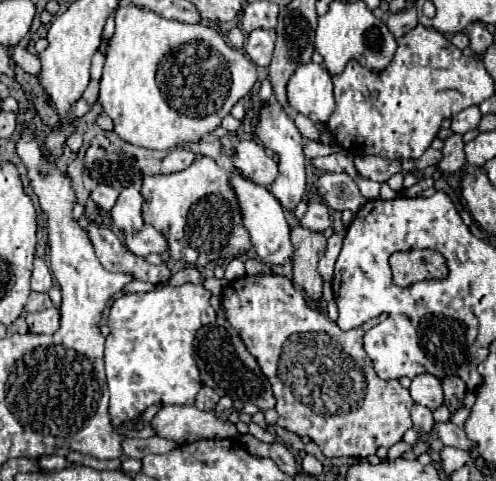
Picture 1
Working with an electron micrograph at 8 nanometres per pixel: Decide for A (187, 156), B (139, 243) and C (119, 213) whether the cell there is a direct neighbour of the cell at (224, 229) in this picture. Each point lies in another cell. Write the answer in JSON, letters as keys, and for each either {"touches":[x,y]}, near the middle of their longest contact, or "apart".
{"A":{"touches":[177,171]},"B":{"touches":[160,232]},"C":{"touches":[142,204]}}

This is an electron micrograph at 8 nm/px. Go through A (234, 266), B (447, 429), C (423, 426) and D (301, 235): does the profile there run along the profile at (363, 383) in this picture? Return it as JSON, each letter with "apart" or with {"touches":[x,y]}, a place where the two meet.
{"A":{"touches":[236,278]},"B":"apart","C":{"touches":[410,415]},"D":{"touches":[301,289]}}

